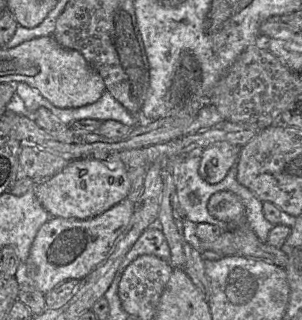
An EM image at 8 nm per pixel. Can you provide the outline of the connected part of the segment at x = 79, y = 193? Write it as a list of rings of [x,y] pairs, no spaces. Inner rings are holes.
[[[93,157],[76,158],[49,179],[35,182],[34,194],[51,217],[93,218],[127,198],[130,192],[128,168],[110,168],[107,164]]]

